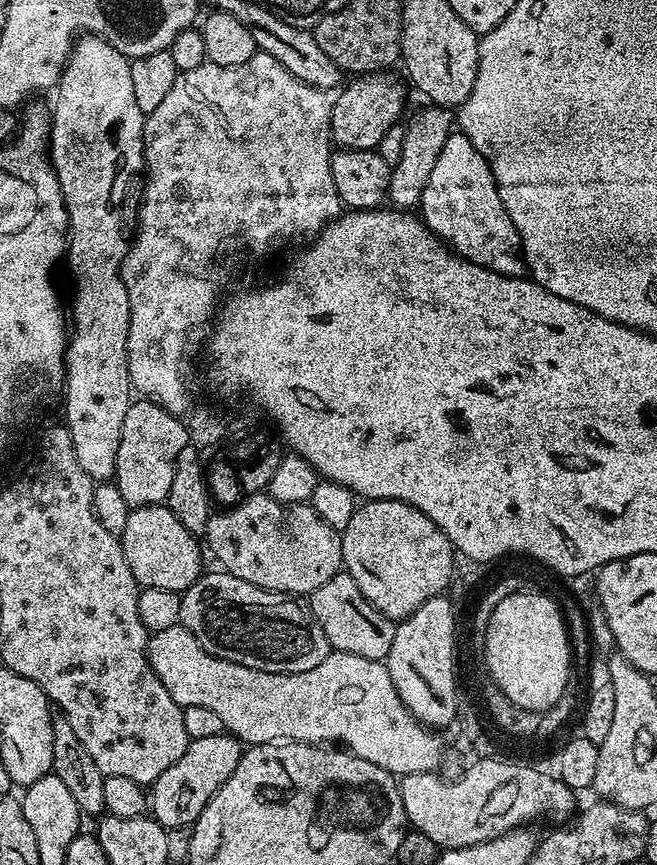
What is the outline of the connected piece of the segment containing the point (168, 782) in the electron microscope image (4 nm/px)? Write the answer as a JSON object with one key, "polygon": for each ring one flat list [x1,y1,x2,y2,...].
{"polygon":[[221,734,208,738,189,740,182,758,174,762,168,770,150,785,150,815,165,830,188,828,195,824,202,814,206,802,223,786,226,778,234,774,242,755,242,744,231,734]]}

